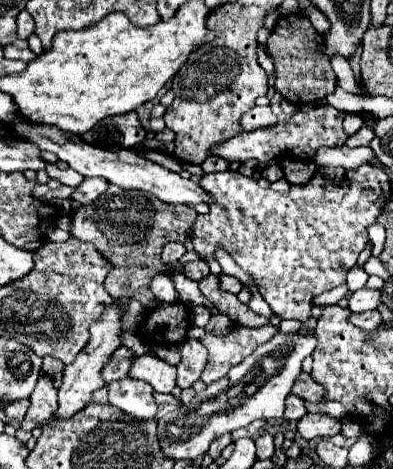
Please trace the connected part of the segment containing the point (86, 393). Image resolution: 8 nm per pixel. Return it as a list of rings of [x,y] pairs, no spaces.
[[[115,299],[111,303],[111,307],[105,311],[105,315],[101,317],[101,321],[93,323],[91,329],[91,339],[87,343],[87,347],[75,357],[75,361],[65,367],[65,373],[63,373],[63,385],[59,389],[59,409],[55,413],[55,419],[67,419],[71,415],[75,415],[77,411],[81,411],[85,405],[89,405],[89,399],[91,399],[91,393],[99,387],[105,385],[103,377],[101,377],[101,369],[103,365],[107,363],[107,359],[111,357],[111,353],[121,345],[121,313],[119,313],[119,299]]]

